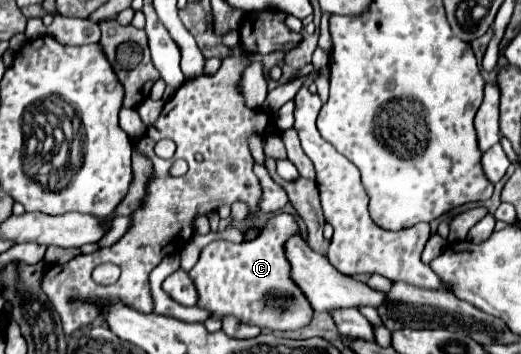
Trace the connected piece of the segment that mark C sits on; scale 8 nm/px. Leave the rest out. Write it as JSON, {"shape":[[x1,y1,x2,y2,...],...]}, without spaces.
{"shape":[[281,212,271,216,255,240,241,244,211,242,203,248,189,276,197,288,197,308,211,312,213,318,235,316,243,324,255,324,269,330,299,330,313,320,313,308,307,296,291,280,291,264,283,252,283,244,291,236,301,236,301,228,293,214]]}

